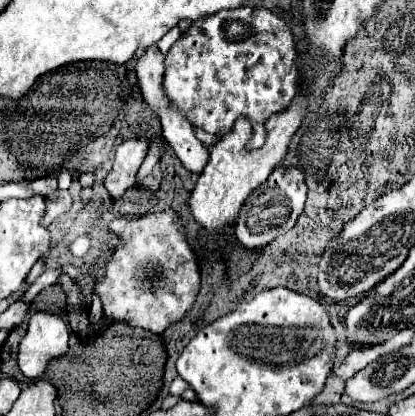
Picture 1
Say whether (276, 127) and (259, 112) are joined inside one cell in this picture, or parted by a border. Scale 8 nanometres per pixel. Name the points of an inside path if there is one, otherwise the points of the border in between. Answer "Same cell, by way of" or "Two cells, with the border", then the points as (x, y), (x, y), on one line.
Two cells, with the border (258, 148), (261, 148), (266, 143), (266, 120), (273, 117), (274, 114), (287, 110), (291, 103)

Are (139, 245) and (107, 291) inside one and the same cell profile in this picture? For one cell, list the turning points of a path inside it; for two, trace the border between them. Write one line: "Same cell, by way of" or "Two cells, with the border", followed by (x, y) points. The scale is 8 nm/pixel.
Same cell, by way of (127, 273)

